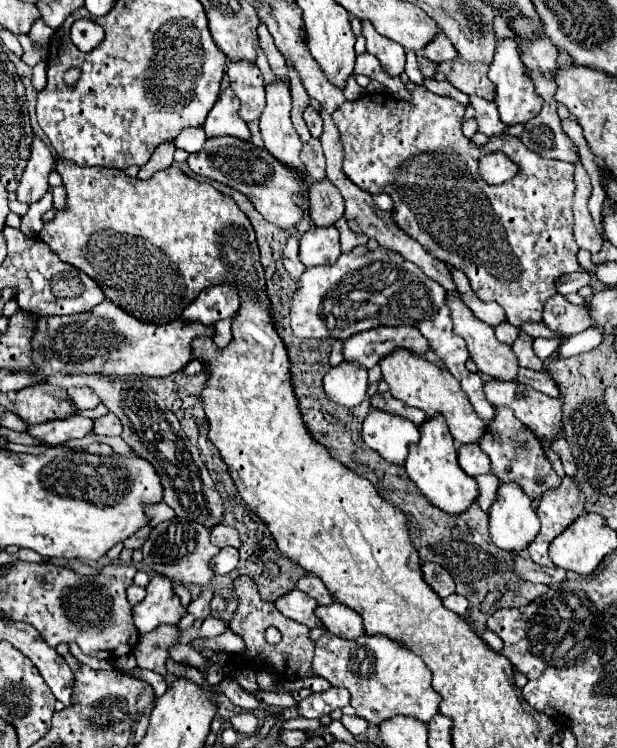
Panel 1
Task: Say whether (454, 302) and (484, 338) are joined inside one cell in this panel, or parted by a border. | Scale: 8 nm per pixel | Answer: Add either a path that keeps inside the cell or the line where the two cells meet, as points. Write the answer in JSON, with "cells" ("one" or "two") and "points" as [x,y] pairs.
{"cells":"one","points":[[466,322]]}

